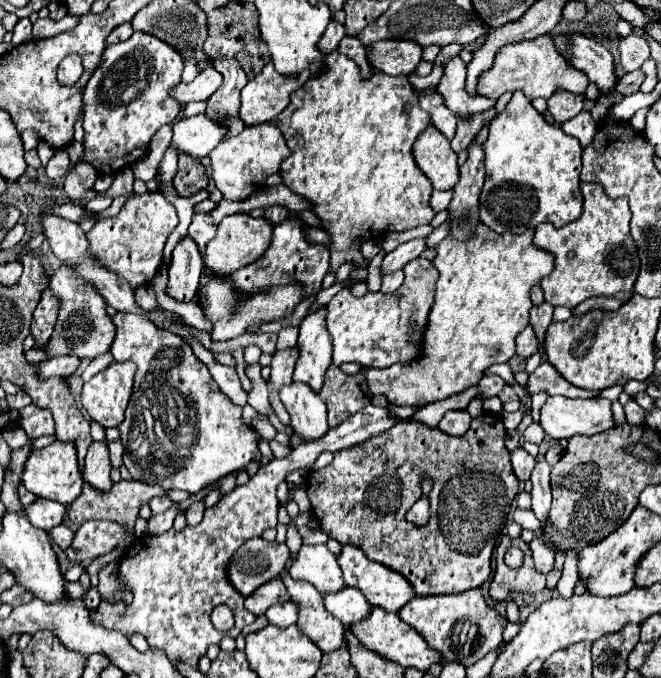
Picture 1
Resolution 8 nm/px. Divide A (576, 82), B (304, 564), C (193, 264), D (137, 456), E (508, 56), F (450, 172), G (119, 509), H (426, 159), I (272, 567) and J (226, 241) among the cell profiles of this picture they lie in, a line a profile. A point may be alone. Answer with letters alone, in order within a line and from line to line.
A E
B
C
D
F H
G
I
J

